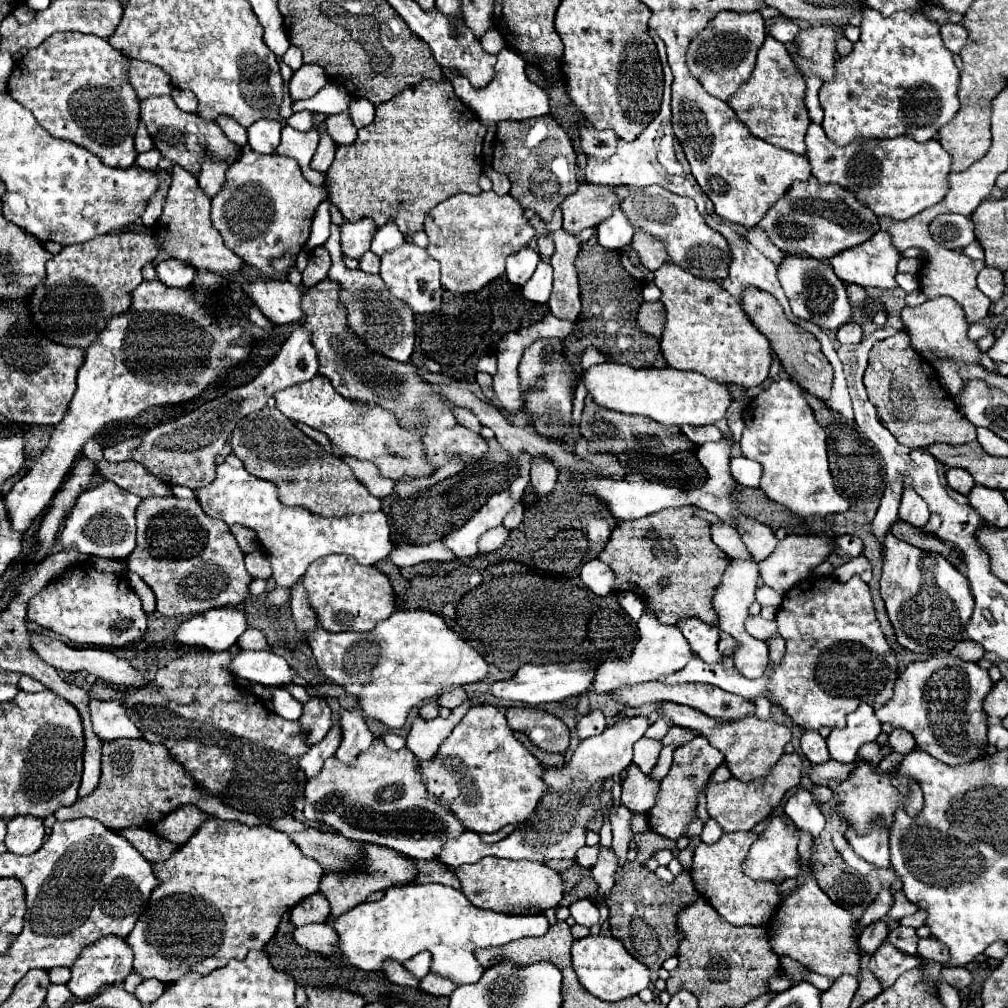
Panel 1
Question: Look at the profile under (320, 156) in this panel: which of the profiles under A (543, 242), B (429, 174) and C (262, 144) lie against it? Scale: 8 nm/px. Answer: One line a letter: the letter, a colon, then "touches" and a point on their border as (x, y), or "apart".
A: apart
B: touches (332, 161)
C: apart

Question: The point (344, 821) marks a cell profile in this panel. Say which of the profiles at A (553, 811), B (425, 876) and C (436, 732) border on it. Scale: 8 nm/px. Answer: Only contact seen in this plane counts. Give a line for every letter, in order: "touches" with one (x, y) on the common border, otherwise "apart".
A: touches (447, 841)
B: touches (426, 858)
C: touches (412, 752)

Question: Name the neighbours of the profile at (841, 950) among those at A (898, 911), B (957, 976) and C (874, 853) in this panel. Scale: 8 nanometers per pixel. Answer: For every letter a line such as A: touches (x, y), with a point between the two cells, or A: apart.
A: apart
B: apart
C: apart

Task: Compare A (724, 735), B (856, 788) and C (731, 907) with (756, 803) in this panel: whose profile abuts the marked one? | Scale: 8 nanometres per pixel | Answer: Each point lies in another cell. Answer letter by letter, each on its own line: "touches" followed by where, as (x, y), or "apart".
A: touches (760, 777)
B: apart
C: touches (738, 831)

